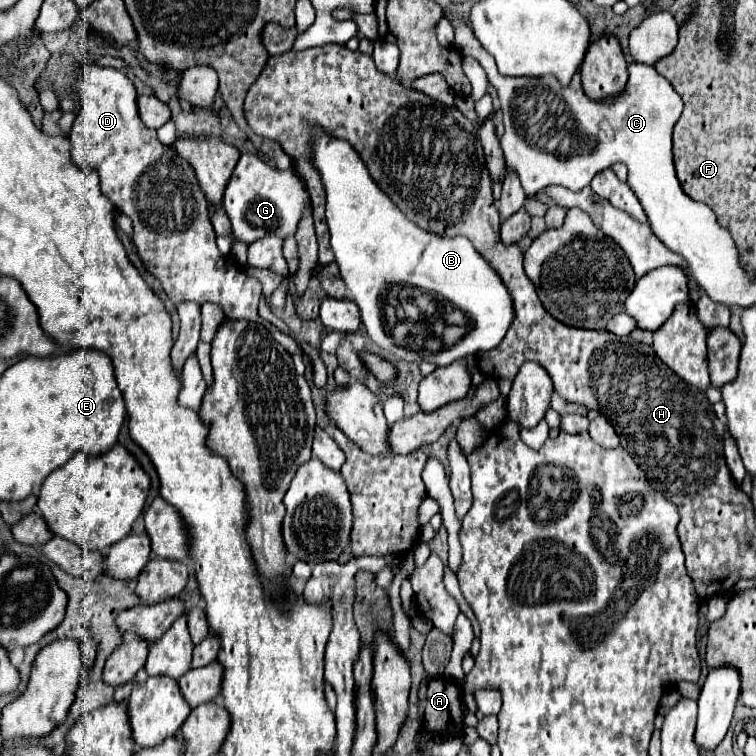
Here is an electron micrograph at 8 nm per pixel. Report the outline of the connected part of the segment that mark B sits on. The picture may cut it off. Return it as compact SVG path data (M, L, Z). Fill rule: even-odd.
M316 123L306 127L310 131L310 161L326 191L326 223L334 261L350 299L360 309L368 337L396 359L418 363L418 347L404 347L404 335L398 335L398 331L406 329L408 335L408 329L414 329L414 325L426 325L428 317L438 313L440 301L448 301L464 313L466 333L448 349L438 353L422 351L420 359L442 367L466 355L494 349L506 335L514 315L506 287L476 253L474 245L466 237L442 239L420 229L376 185L348 141L330 137ZM404 305L410 305L410 309L404 311Z

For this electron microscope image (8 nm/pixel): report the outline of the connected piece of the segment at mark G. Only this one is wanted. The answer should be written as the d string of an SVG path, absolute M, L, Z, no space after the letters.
M242 153L240 161L224 191L224 211L232 223L234 237L252 243L262 237L276 235L280 239L294 237L304 211L310 207L310 193L306 181L294 169L280 171L270 167L254 153Z

